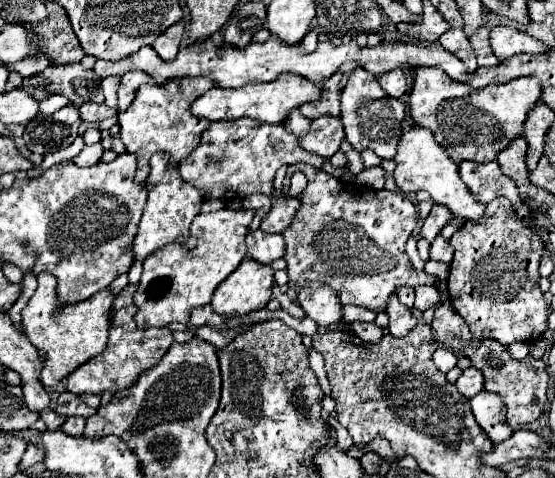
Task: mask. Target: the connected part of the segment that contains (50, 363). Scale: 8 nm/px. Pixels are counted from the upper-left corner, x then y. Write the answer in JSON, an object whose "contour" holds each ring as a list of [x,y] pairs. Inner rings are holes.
{"contour":[[[41,274],[39,286],[27,306],[21,312],[23,334],[35,344],[37,350],[45,352],[45,362],[41,370],[43,388],[55,386],[61,378],[69,376],[77,366],[85,360],[97,356],[107,344],[107,328],[109,328],[109,310],[113,304],[113,294],[109,290],[101,290],[93,294],[89,300],[81,304],[67,304],[65,308],[57,306],[55,300],[55,280],[49,274]]]}

